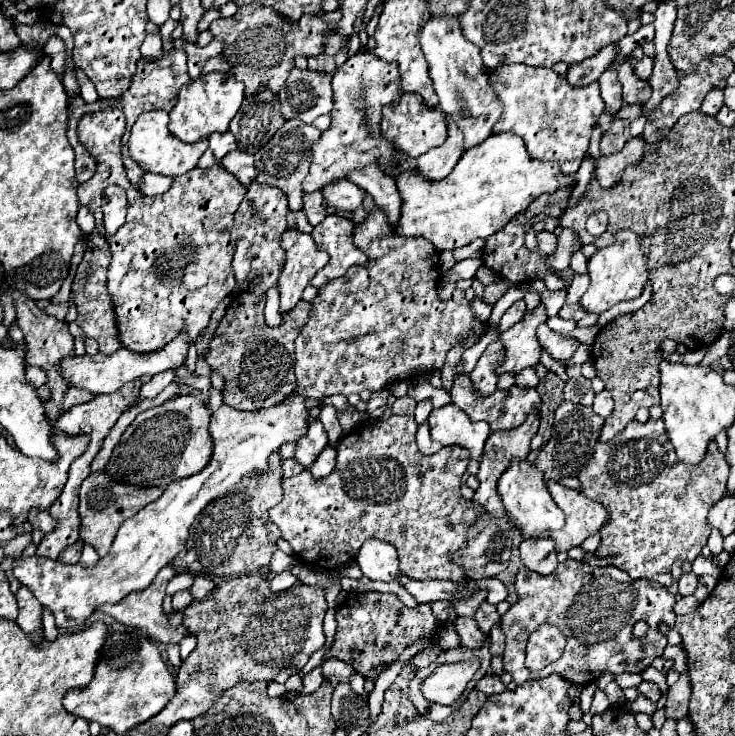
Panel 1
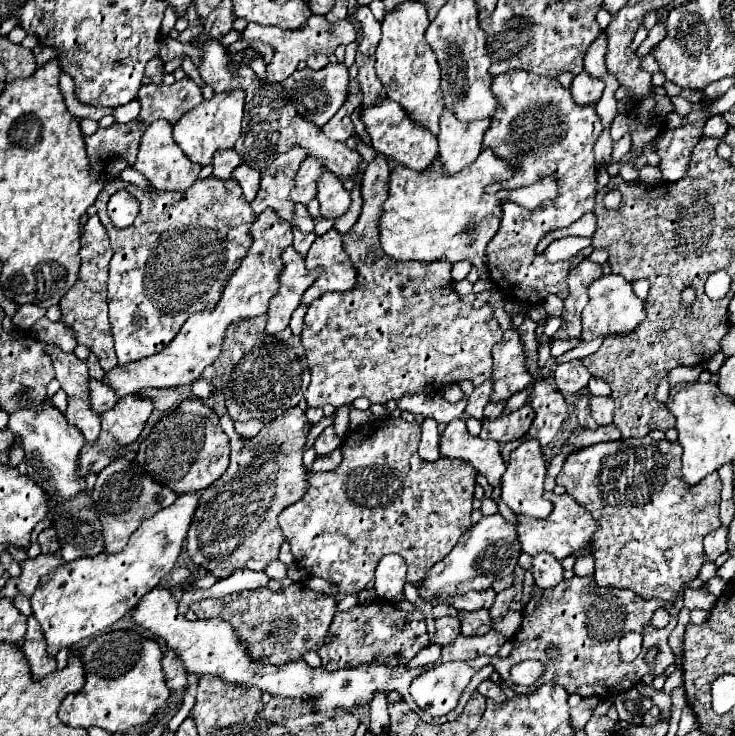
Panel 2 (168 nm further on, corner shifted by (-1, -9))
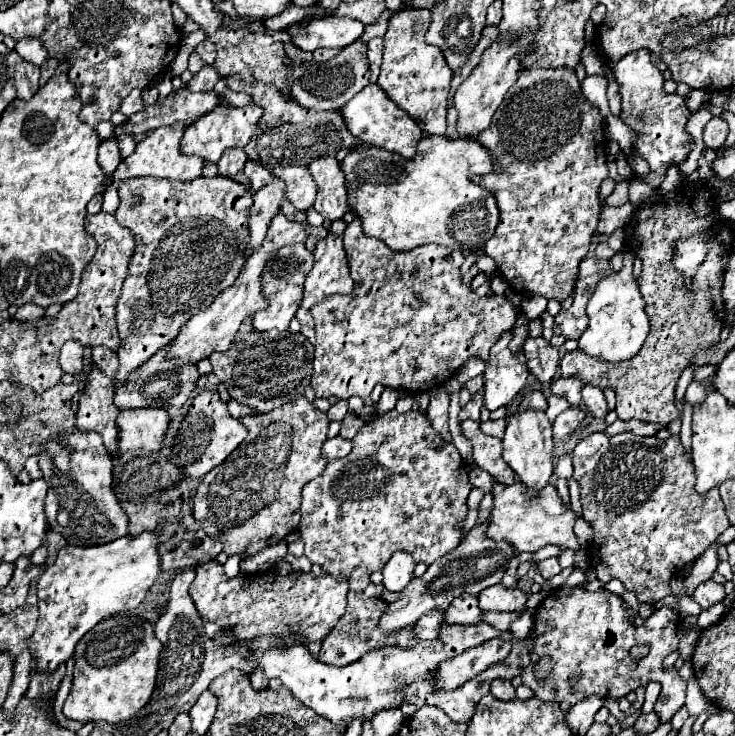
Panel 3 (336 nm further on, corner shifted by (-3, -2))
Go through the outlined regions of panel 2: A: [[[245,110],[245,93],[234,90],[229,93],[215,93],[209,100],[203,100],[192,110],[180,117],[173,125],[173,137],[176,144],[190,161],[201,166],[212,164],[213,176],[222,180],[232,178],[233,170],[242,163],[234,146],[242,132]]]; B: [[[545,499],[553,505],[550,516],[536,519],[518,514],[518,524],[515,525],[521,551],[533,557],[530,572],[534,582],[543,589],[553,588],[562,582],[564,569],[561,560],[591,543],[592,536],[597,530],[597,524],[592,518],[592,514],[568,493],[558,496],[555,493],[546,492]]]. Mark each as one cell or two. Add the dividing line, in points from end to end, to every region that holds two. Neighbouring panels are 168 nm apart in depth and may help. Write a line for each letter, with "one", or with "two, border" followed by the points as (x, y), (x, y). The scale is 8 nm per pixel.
A: two, border (233, 149), (219, 149), (214, 154), (212, 163)
B: two, border (533, 557), (537, 553), (545, 551), (560, 561)

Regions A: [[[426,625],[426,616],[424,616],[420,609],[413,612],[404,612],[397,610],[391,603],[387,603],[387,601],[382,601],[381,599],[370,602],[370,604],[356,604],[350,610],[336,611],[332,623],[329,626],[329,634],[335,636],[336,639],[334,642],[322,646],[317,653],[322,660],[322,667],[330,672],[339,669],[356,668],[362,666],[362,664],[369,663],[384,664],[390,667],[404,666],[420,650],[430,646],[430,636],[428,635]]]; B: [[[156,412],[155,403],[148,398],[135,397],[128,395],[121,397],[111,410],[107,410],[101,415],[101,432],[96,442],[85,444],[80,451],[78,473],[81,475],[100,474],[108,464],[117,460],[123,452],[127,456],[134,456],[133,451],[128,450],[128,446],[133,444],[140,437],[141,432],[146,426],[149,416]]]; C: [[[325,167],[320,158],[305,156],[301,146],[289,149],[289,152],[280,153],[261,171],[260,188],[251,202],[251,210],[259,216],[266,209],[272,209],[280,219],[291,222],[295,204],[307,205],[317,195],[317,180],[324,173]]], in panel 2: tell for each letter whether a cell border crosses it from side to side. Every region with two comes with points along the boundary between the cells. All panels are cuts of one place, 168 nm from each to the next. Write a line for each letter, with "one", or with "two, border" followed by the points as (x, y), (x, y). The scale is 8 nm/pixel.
A: one
B: one
C: two, border (305, 156), (295, 171), (294, 185), (290, 191), (290, 198), (295, 203)

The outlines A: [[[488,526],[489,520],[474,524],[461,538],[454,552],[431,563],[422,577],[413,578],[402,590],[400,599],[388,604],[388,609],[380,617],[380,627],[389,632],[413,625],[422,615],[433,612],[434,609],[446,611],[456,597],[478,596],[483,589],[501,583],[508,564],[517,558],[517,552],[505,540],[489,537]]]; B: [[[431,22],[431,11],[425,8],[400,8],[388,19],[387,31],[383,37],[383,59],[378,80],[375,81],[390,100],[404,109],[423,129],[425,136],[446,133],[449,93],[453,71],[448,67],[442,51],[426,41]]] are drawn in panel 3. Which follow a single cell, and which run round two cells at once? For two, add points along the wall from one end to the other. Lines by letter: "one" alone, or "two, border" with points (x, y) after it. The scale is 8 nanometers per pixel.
A: one
B: one

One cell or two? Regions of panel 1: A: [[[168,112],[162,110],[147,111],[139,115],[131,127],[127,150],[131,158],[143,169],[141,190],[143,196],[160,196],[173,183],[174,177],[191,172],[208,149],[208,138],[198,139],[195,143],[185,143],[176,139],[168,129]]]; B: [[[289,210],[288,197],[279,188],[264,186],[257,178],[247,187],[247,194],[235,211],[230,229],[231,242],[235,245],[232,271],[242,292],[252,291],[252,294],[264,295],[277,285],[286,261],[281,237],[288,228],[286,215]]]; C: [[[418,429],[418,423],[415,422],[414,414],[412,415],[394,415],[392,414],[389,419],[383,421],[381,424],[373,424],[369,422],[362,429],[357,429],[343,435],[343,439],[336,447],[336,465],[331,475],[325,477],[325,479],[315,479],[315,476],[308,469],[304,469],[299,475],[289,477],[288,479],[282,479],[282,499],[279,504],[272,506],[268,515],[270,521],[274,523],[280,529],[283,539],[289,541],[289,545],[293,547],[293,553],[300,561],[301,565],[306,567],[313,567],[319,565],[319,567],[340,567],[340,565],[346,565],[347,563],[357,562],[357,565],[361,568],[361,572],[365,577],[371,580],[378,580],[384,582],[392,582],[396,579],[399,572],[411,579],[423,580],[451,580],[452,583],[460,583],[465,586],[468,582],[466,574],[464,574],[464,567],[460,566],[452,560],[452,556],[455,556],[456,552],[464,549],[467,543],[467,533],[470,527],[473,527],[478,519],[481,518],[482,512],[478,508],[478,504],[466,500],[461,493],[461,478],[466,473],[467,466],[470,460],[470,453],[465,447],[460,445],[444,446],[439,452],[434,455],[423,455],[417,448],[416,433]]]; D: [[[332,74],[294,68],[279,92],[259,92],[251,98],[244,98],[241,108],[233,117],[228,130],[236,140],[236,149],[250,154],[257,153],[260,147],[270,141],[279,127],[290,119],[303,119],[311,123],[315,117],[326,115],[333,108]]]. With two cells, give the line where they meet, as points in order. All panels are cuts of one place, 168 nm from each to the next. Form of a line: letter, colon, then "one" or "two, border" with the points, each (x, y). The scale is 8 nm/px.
A: two, border (144, 172), (154, 172), (172, 178)
B: one
C: two, border (354, 560), (360, 545), (367, 538), (380, 538), (387, 540), (394, 547), (400, 571)
D: two, border (276, 93), (279, 112), (286, 119)

